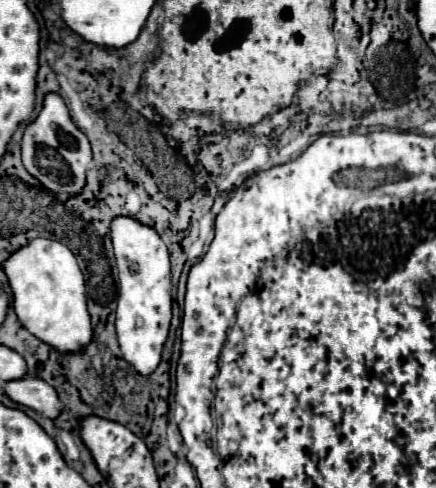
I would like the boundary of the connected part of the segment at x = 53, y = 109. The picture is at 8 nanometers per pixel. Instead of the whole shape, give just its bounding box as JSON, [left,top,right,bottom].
[21,92,93,194]

